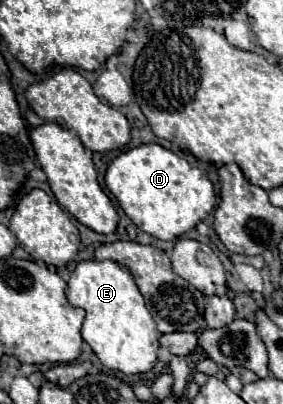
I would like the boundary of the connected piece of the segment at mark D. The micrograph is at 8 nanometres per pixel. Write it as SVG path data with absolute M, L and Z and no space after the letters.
M156 143L140 145L118 155L108 165L104 183L138 229L164 241L178 239L194 229L216 205L214 185L206 173Z

